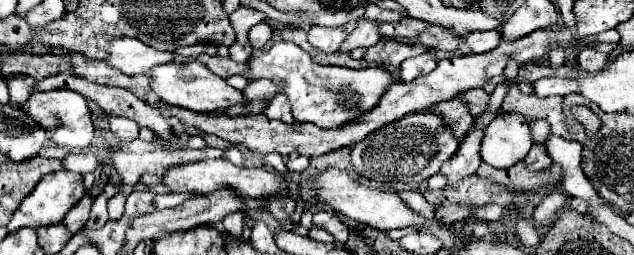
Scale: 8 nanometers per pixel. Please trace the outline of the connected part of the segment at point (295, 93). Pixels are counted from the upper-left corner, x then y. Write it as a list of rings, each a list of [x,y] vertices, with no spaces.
[[[280,41],[280,43],[274,43],[264,55],[260,57],[250,57],[246,61],[248,69],[242,73],[242,77],[248,79],[248,83],[252,81],[258,81],[258,79],[280,79],[280,93],[288,97],[290,105],[292,105],[292,115],[296,121],[300,123],[312,123],[312,125],[318,125],[322,129],[338,129],[338,127],[344,127],[346,123],[352,123],[356,121],[358,117],[362,117],[364,113],[372,111],[382,95],[388,91],[388,87],[394,81],[394,75],[390,71],[386,71],[384,67],[364,67],[364,69],[346,69],[346,67],[330,67],[330,65],[318,65],[312,61],[312,57],[300,49],[298,45],[294,43],[286,43],[286,41]]]

